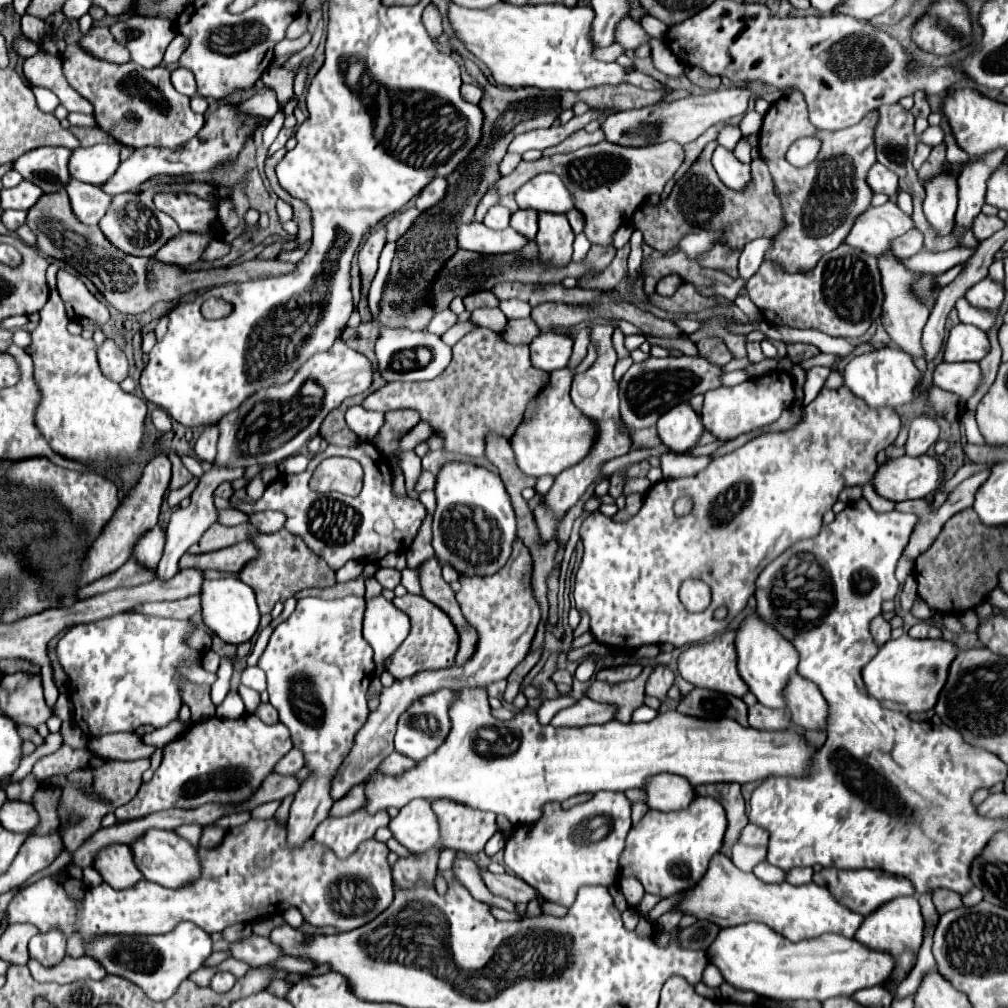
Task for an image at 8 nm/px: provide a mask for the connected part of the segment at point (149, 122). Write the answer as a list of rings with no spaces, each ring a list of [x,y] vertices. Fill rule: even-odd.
[[[67,46],[63,52],[63,74],[71,88],[93,104],[97,128],[129,148],[159,146],[181,150],[203,128],[203,116],[195,114],[189,106],[189,98],[171,86],[165,66],[149,70],[133,62],[115,66],[111,62],[97,62],[91,54],[83,54],[79,46]]]

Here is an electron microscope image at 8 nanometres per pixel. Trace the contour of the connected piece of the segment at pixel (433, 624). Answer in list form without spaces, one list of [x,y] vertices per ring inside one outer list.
[[[405,594],[403,598],[393,598],[393,604],[409,616],[411,632],[405,638],[405,642],[399,646],[399,650],[391,656],[391,662],[387,662],[387,670],[399,680],[399,678],[407,678],[419,670],[451,666],[451,662],[455,660],[455,654],[457,654],[459,636],[457,636],[455,626],[447,618],[447,614],[419,594]]]

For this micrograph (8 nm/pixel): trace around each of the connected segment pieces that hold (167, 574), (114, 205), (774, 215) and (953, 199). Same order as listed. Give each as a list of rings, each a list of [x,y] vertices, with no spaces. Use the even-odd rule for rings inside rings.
[[[211,466],[209,472],[205,472],[199,480],[197,490],[191,496],[189,508],[177,508],[177,512],[171,514],[171,522],[167,524],[167,544],[165,544],[165,554],[157,566],[157,580],[169,580],[179,572],[179,560],[187,552],[189,546],[199,542],[205,530],[209,530],[219,516],[219,510],[213,504],[213,490],[217,484],[229,480],[229,478],[241,478],[245,474],[245,468],[231,468],[231,466]]]
[[[193,182],[193,184],[173,184],[173,186],[153,186],[141,194],[119,194],[113,198],[109,212],[103,216],[103,220],[99,222],[99,228],[103,228],[103,234],[107,236],[107,240],[117,246],[119,250],[123,250],[125,254],[131,256],[153,256],[161,246],[165,246],[173,236],[177,236],[181,230],[179,226],[163,212],[159,212],[153,204],[153,196],[157,192],[189,192],[195,194],[207,202],[211,202],[213,206],[219,204],[219,194],[209,186],[209,184],[201,184],[201,182]]]
[[[711,142],[699,160],[689,168],[689,172],[677,180],[673,186],[673,192],[669,194],[667,200],[659,202],[657,206],[641,206],[633,214],[633,226],[643,232],[643,240],[659,250],[659,252],[669,252],[673,246],[677,246],[679,238],[691,230],[701,230],[701,228],[713,228],[713,230],[723,230],[723,244],[729,244],[733,248],[741,248],[747,242],[761,238],[761,236],[775,236],[785,228],[785,218],[783,218],[783,208],[781,200],[775,194],[775,184],[769,174],[767,164],[757,158],[751,162],[751,174],[753,174],[753,186],[749,186],[743,192],[733,192],[719,182],[719,176],[715,174],[711,166],[711,154],[715,150],[717,142]]]
[[[939,174],[925,184],[925,190],[927,196],[923,202],[923,214],[931,224],[935,236],[943,238],[953,230],[958,206],[957,180],[947,178],[947,174]]]

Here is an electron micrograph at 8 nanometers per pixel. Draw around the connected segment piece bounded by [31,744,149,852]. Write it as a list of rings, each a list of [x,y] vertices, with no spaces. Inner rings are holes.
[[[63,744],[55,754],[43,756],[33,766],[33,776],[37,778],[41,788],[59,788],[59,824],[61,824],[61,838],[65,850],[75,852],[85,840],[89,840],[99,828],[105,814],[115,812],[115,808],[127,804],[141,786],[141,776],[149,768],[149,758],[133,760],[133,762],[119,762],[119,760],[103,760],[87,748],[71,748]],[[73,816],[79,818],[73,822]]]

